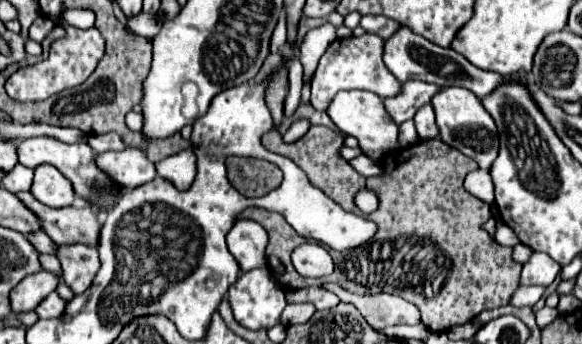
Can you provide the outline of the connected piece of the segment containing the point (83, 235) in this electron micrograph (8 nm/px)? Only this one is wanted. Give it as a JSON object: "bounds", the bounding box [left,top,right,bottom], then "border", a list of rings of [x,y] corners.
{"bounds":[16,191,100,247],"border":[[[28,191],[16,193],[16,197],[26,203],[40,219],[42,219],[42,231],[50,235],[50,239],[58,245],[72,245],[82,243],[88,247],[98,245],[100,235],[100,219],[88,205],[70,205],[52,209],[42,205],[38,199],[34,199]]]}

